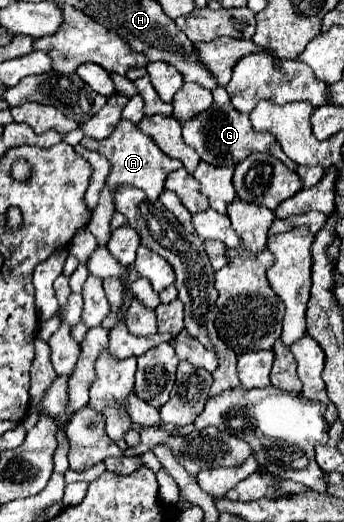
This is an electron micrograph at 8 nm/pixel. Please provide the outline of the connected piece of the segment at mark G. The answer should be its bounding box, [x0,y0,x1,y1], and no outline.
[182,104,276,166]

